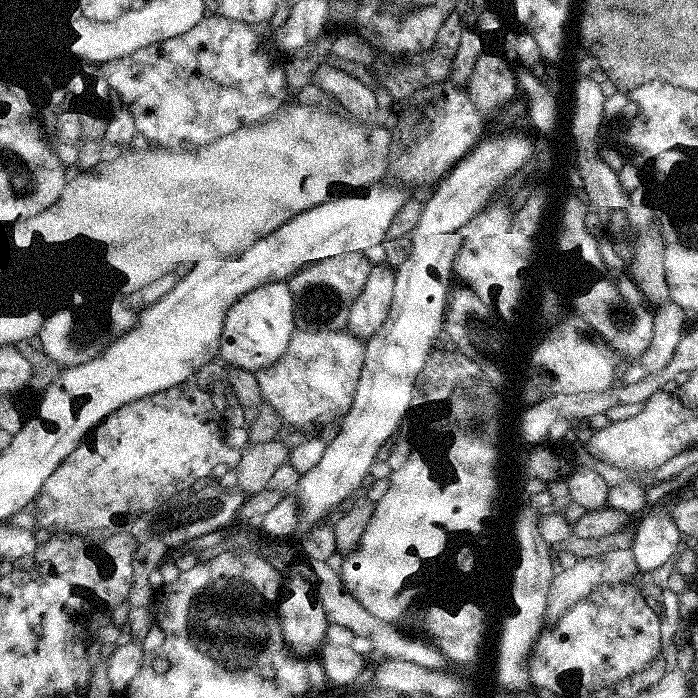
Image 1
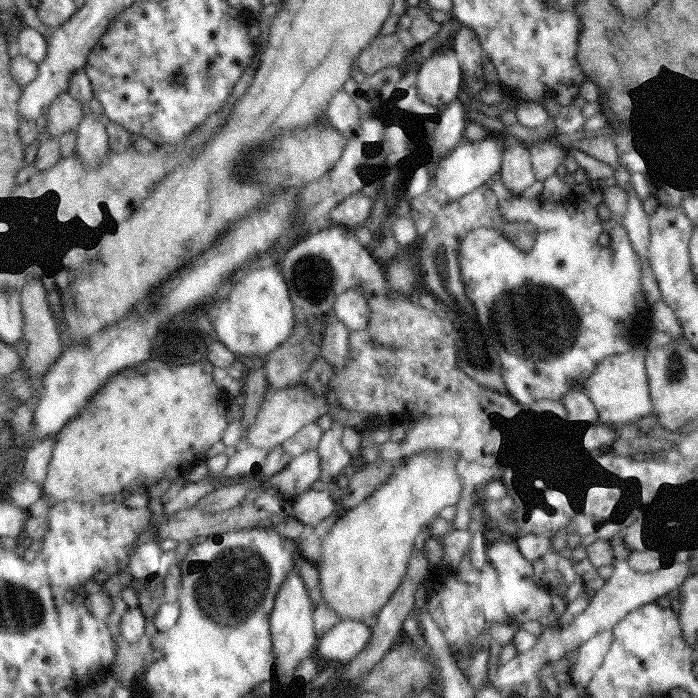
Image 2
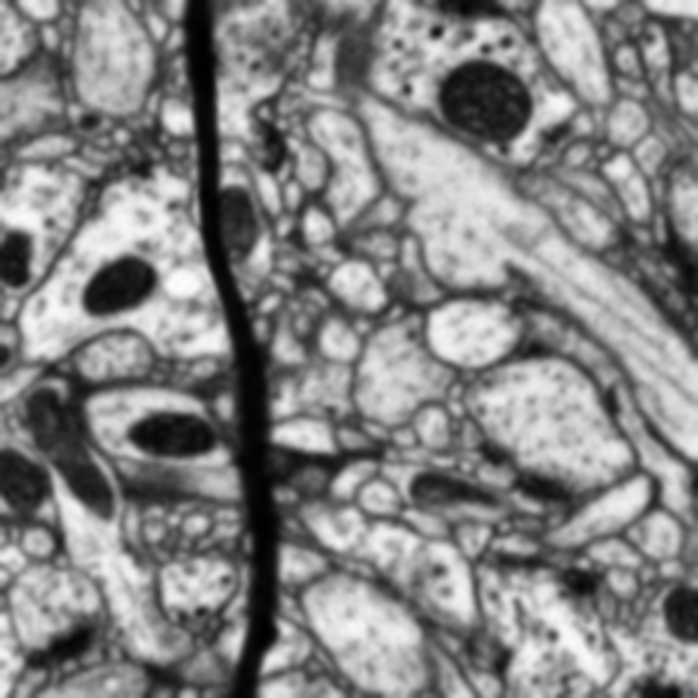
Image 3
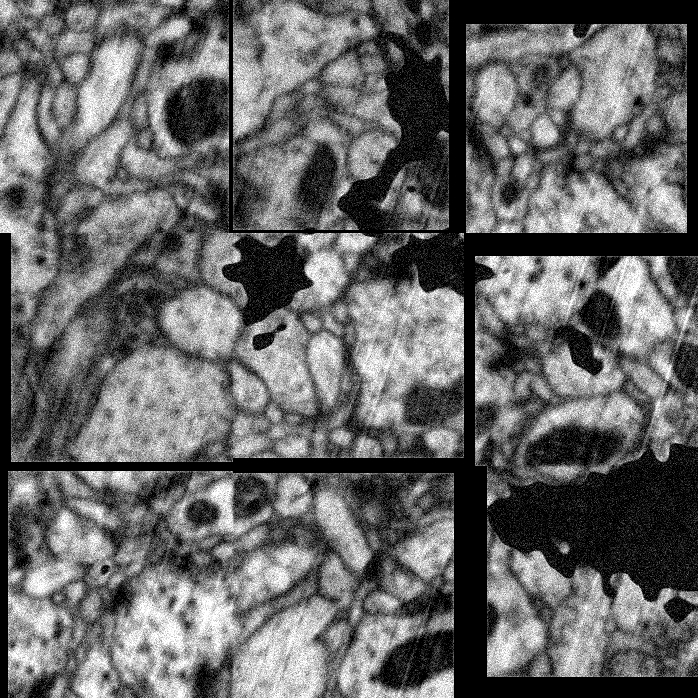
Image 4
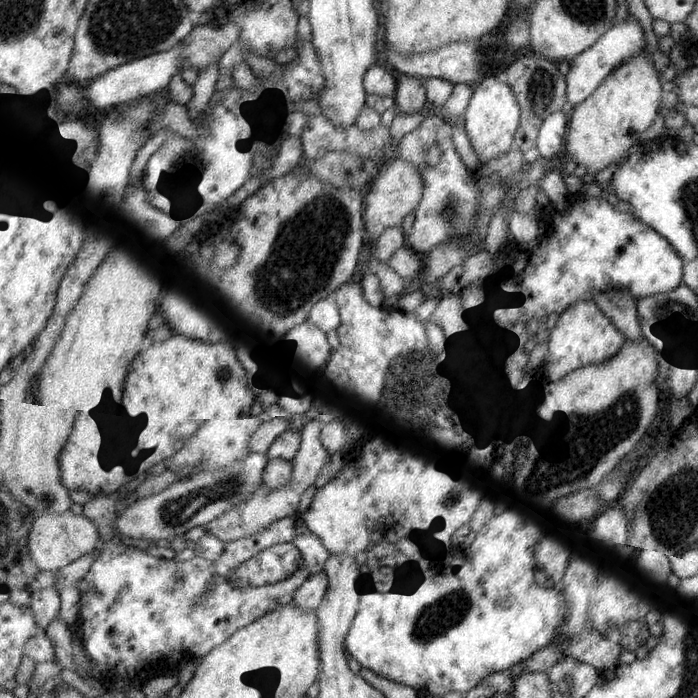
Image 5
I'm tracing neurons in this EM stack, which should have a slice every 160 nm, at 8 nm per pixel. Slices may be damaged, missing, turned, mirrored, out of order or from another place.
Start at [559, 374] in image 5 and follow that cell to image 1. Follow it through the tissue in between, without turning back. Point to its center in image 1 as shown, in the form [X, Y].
[572, 361]

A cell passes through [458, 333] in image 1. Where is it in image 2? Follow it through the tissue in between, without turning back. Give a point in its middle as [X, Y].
[442, 262]

